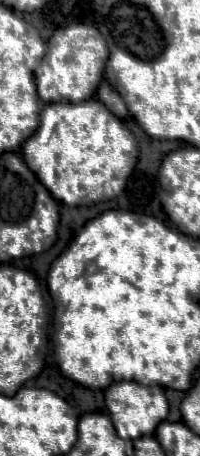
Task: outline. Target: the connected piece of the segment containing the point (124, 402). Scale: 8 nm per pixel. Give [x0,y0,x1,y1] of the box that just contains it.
[105,380,169,440]

